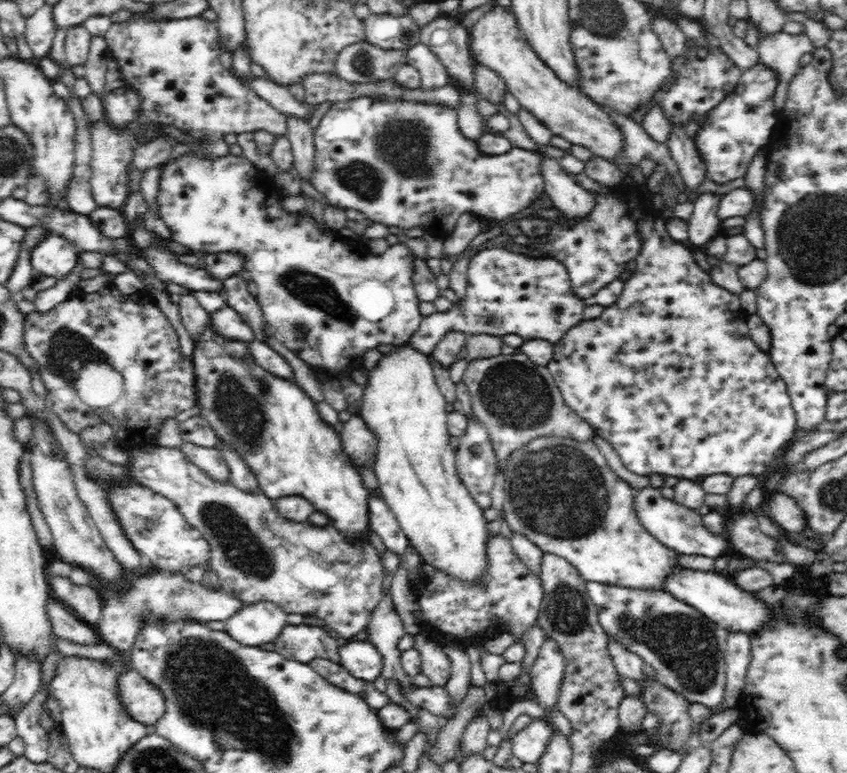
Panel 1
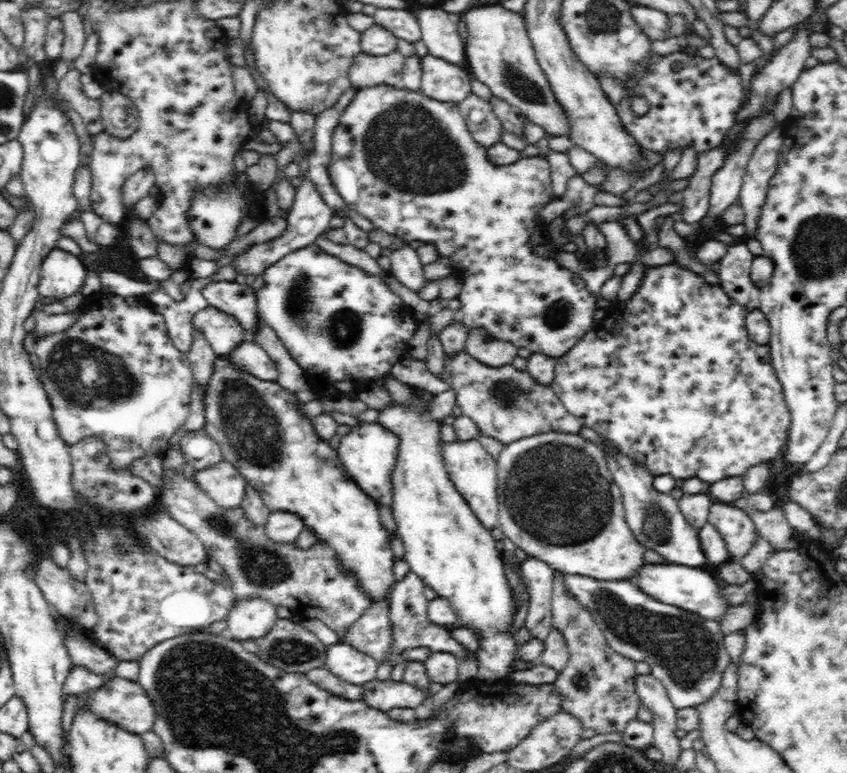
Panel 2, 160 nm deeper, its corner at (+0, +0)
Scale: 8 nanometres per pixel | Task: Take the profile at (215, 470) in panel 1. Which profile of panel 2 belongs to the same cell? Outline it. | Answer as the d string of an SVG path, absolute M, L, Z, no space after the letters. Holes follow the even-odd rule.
M223 459L222 463L211 468L196 471L195 480L220 506L234 508L244 501L244 490L248 483L228 460Z

